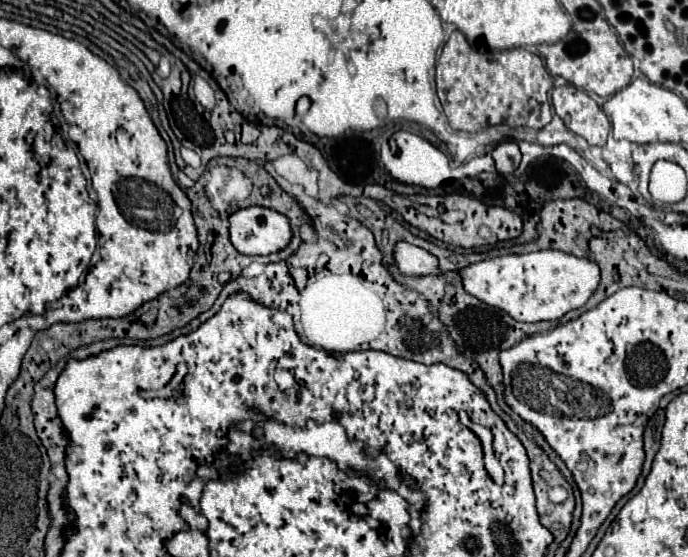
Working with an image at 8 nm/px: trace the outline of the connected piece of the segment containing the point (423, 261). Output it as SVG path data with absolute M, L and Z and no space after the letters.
M398 242L394 248L394 258L402 274L408 276L424 276L424 274L438 274L438 260L430 252L412 246L408 242Z

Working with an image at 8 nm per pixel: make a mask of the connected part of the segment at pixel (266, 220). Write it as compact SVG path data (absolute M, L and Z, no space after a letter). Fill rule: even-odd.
M250 206L230 214L230 242L240 254L268 256L286 248L292 238L290 222L276 210Z

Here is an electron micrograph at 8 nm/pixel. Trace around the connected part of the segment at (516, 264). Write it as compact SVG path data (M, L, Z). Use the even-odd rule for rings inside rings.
M540 250L520 256L498 256L462 270L468 294L500 308L518 322L560 320L566 312L582 308L600 282L600 268L590 258L578 258L560 250Z

